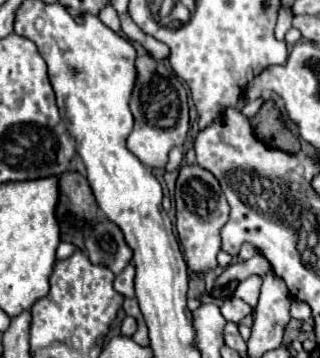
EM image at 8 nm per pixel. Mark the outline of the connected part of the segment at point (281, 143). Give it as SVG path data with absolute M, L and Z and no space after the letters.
M265 101L259 113L251 119L255 137L263 141L269 147L275 149L285 149L287 153L297 155L301 149L299 137L295 137L281 121L279 121L279 111L273 105L273 101Z

